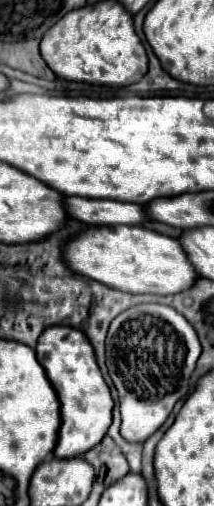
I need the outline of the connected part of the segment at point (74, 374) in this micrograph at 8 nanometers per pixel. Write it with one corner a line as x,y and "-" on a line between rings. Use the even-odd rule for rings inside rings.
49,326
39,336
35,350
61,402
61,430
53,454
57,454
57,458
81,456
103,440
113,420
111,390
101,376
95,350
87,336
71,326

